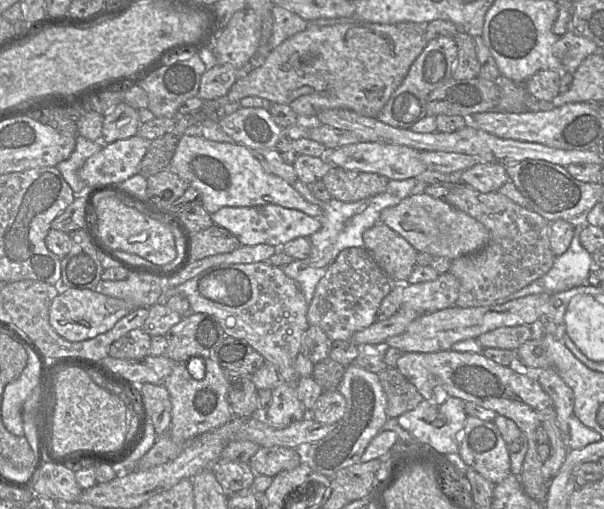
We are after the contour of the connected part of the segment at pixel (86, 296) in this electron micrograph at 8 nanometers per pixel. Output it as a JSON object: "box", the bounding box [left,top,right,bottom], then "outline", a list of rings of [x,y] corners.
{"box":[49,287,135,342],"outline":[[[59,287],[59,295],[49,308],[49,323],[64,339],[79,342],[109,331],[122,317],[135,309],[122,299],[105,296],[94,290]]]}

